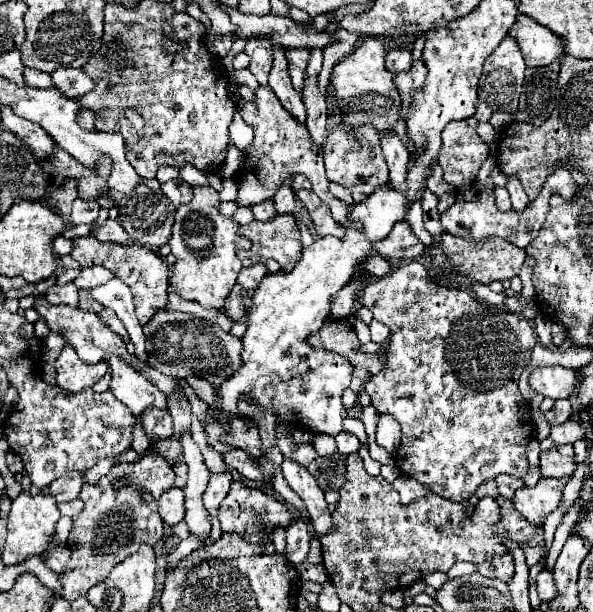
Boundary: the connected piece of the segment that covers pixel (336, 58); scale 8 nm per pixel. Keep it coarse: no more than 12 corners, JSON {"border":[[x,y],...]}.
{"border":[[336,30],[324,50],[318,76],[322,92],[328,88],[332,66],[356,50],[360,34]]}

